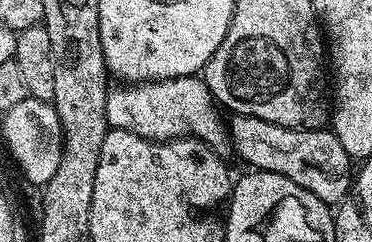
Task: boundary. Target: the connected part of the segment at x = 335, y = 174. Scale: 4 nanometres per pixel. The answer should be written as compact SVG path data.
M231 113L228 118L228 138L234 142L234 150L247 162L247 167L258 172L279 174L292 184L300 184L312 196L327 204L346 201L352 189L352 159L344 152L333 129L298 130L296 127L281 127L252 115Z

